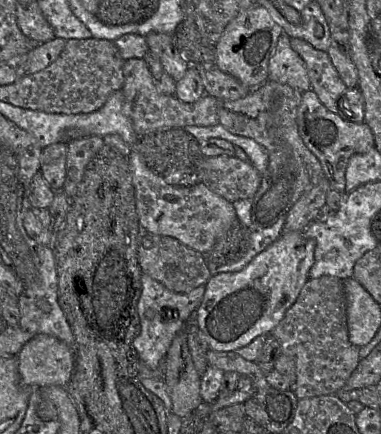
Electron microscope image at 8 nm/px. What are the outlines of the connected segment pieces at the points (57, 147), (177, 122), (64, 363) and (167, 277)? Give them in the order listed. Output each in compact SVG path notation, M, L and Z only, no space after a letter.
M67 143L51 144L42 150L40 171L54 192L63 190L66 179Z
M143 58L126 60L123 66L124 96L123 112L131 122L138 137L161 128L185 128L187 126L214 126L219 124L218 110L221 100L203 95L198 101L184 103L174 95L161 93L152 78L148 64Z
M46 334L33 335L16 359L21 381L28 387L66 387L74 370L74 349Z
M143 232L138 249L138 260L142 273L160 282L174 293L189 293L205 285L211 277L204 254L168 236Z

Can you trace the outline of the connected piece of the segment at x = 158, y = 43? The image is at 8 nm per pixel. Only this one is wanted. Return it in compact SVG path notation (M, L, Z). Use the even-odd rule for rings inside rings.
M151 32L146 37L151 53L166 73L175 81L180 80L190 64L177 49L172 34Z

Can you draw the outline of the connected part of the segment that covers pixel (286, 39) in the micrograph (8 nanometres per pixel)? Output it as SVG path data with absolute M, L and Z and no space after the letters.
M282 33L268 63L268 79L287 84L300 92L311 89L303 60L291 48L290 37Z

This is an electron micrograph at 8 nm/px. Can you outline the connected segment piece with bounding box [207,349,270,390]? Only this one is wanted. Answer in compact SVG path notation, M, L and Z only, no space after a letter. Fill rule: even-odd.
M209 349L207 352L208 365L221 369L224 372L237 372L248 376L256 390L268 388L266 374L262 372L258 364L248 361L236 353L236 351L216 351Z

